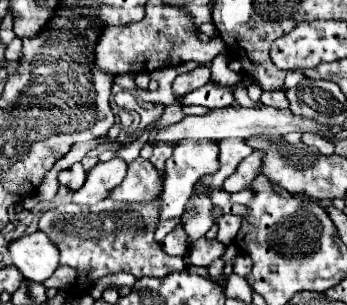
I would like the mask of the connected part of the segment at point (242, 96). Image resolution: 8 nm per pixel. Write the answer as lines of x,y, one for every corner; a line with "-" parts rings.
242,83
235,84
233,88
233,94
235,98
233,106
241,106
247,108
259,108
263,106
261,101
254,102
248,97
247,87

